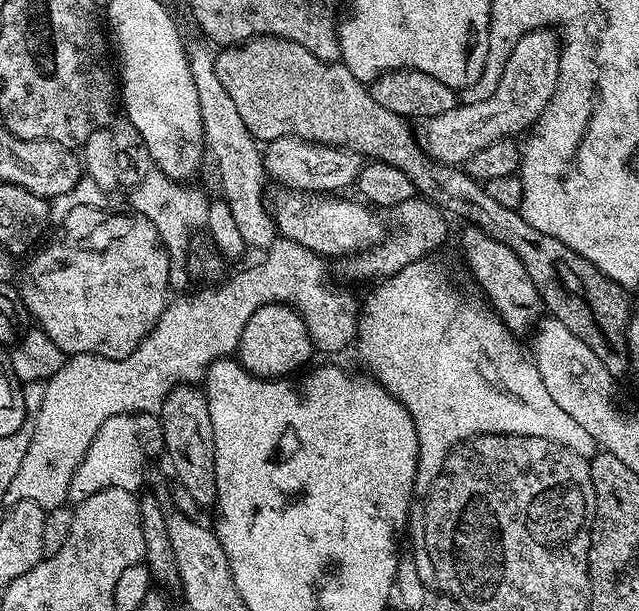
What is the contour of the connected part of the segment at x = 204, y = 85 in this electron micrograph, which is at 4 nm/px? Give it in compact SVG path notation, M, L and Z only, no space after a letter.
M201 40L201 43L197 47L192 47L189 50L189 67L191 68L191 80L195 82L195 88L199 92L199 112L203 116L203 132L205 133L205 145L207 147L208 153L213 154L213 162L217 165L217 174L221 177L221 190L223 199L226 204L231 208L231 213L235 216L236 227L239 228L240 235L245 241L246 247L253 248L253 246L261 246L260 248L267 248L278 238L277 224L273 220L273 215L271 213L270 207L267 205L267 198L265 202L265 182L267 183L267 175L265 173L265 160L263 157L262 147L259 145L257 139L251 136L251 132L247 132L247 124L243 124L243 119L240 118L238 110L235 109L235 104L231 100L231 96L227 93L227 88L223 88L222 82L219 81L219 76L215 72L215 60L217 59L214 47L210 45L208 41Z

